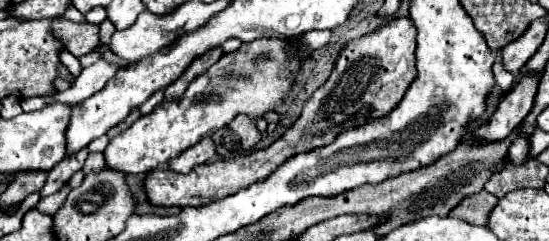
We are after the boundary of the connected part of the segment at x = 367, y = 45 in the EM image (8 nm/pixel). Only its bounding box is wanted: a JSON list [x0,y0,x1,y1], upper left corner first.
[144,18,416,206]

